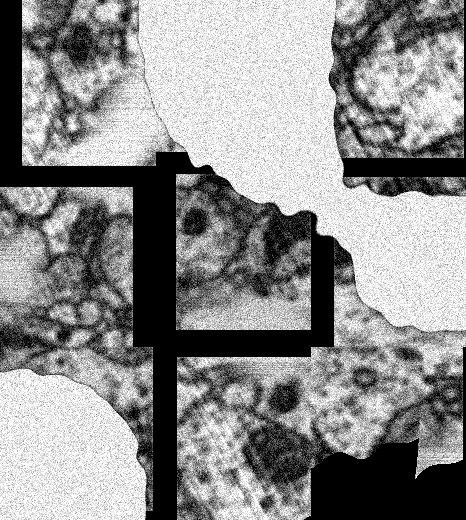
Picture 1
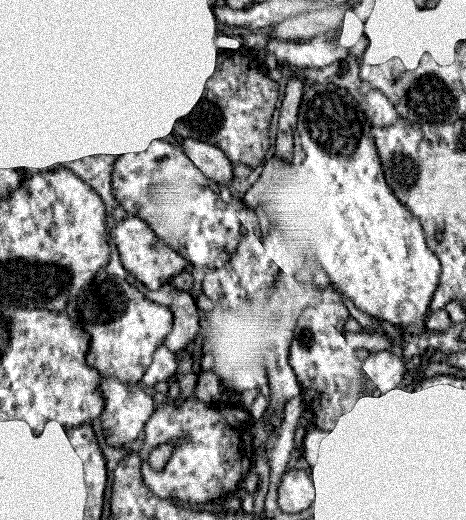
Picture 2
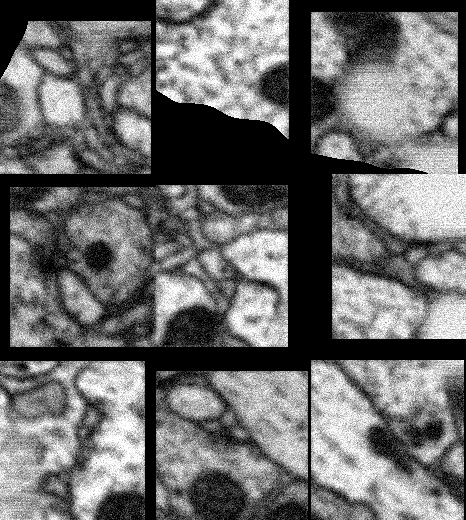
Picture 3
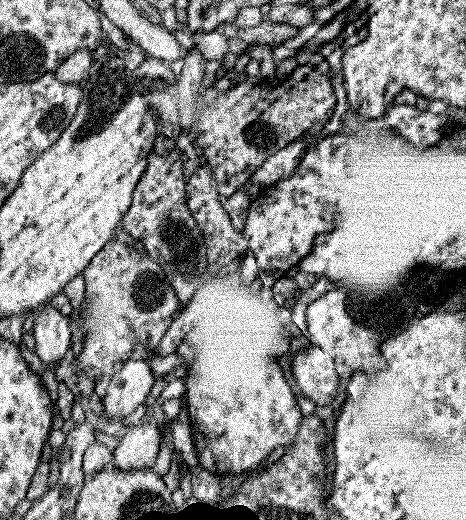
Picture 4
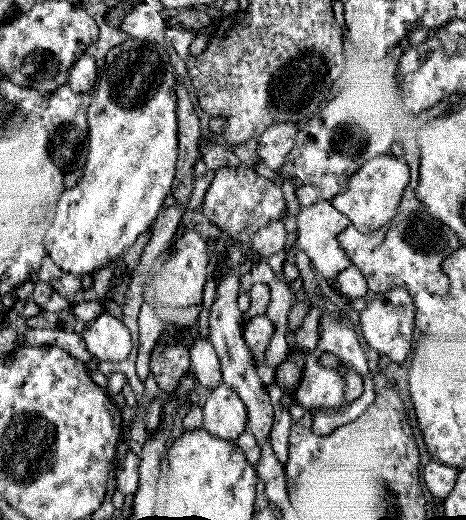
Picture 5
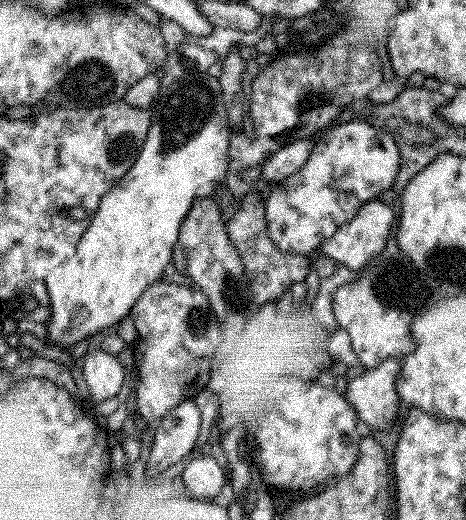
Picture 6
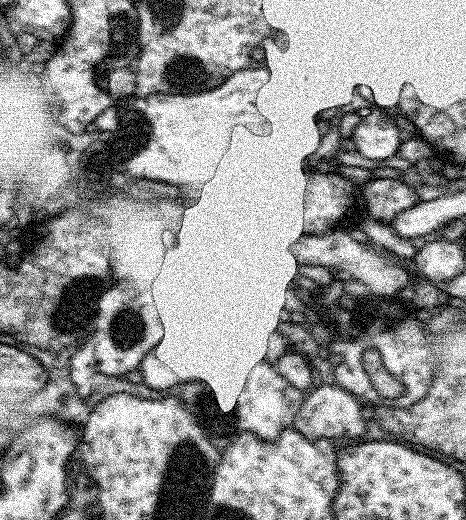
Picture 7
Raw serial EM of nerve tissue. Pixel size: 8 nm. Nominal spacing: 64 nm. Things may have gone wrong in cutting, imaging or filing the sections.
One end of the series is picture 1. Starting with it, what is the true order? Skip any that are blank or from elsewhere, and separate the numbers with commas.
1, 3, 4, 6, 2, 7, 5

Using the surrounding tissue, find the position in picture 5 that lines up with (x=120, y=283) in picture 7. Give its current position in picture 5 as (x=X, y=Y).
(x=305, y=125)

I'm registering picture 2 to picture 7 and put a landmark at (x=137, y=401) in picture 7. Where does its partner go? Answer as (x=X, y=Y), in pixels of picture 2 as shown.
(x=95, y=219)

